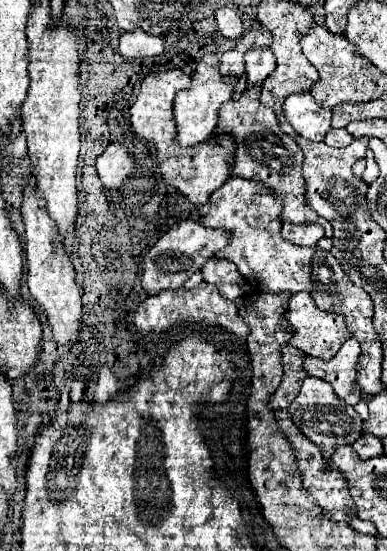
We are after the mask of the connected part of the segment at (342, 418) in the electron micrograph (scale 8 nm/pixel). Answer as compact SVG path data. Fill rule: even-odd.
M320 378L304 380L302 386L300 386L300 394L296 396L296 400L286 410L292 416L292 422L300 428L300 432L320 448L324 458L332 456L332 452L338 446L352 444L352 442L356 442L360 438L362 418L344 400L338 400L332 386L328 382L324 382L324 380L320 380Z

